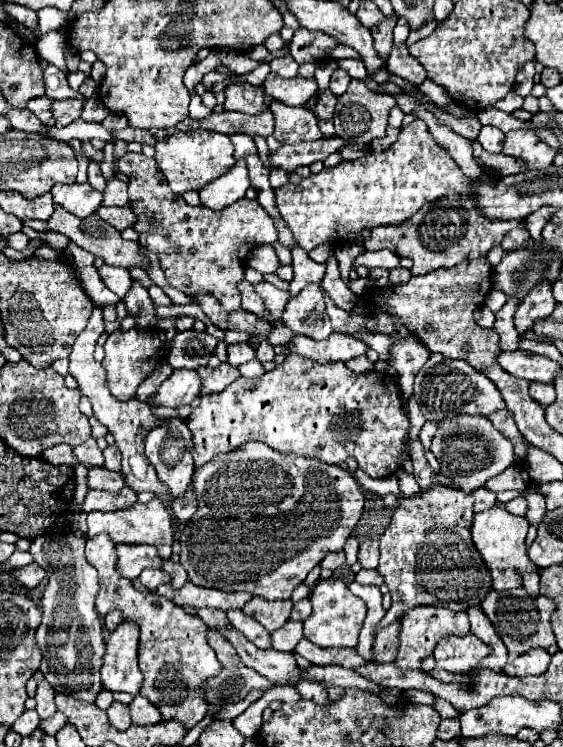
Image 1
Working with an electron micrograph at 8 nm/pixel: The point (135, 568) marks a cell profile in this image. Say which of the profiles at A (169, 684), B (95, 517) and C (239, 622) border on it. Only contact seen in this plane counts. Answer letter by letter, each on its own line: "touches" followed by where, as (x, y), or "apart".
A: touches (116, 565)
B: touches (144, 543)
C: apart

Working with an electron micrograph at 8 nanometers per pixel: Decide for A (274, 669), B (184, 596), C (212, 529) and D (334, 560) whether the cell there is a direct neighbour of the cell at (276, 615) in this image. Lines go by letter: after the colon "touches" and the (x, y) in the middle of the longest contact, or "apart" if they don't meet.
A: apart
B: touches (247, 602)
C: touches (271, 600)
D: apart

